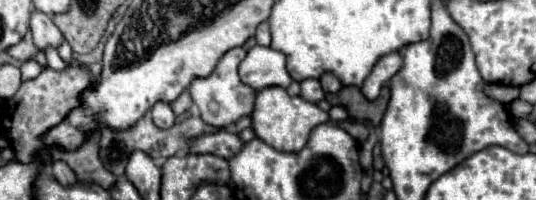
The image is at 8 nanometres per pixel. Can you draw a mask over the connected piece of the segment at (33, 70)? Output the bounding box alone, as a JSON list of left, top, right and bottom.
[20,60,42,80]

